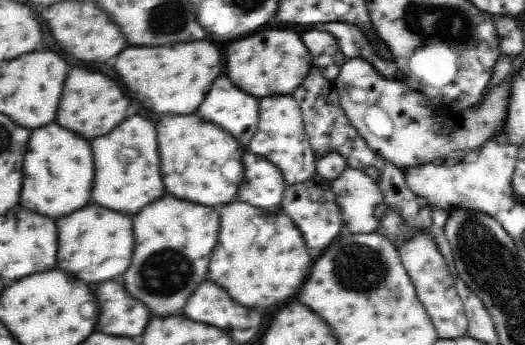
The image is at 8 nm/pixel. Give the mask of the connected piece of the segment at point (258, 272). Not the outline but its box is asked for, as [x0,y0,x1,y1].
[209,202,313,306]

